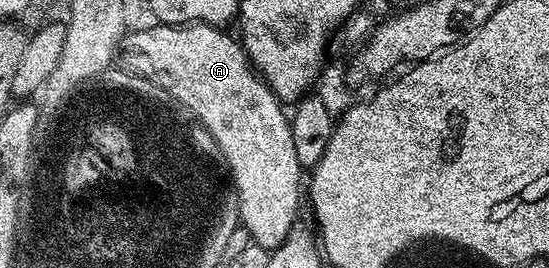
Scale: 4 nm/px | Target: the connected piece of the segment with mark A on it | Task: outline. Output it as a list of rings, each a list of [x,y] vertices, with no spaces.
[[[192,23],[190,25],[160,25],[153,29],[146,29],[140,32],[127,33],[122,39],[121,59],[123,57],[122,66],[126,70],[131,71],[134,75],[157,84],[161,89],[165,89],[177,101],[186,103],[189,110],[196,115],[201,125],[209,131],[216,139],[220,151],[224,155],[224,161],[231,173],[231,179],[235,183],[235,188],[239,193],[240,199],[240,224],[251,234],[252,243],[261,245],[268,249],[274,249],[282,245],[287,239],[287,235],[291,232],[291,228],[296,226],[297,219],[295,214],[299,211],[299,174],[301,168],[297,161],[297,153],[293,149],[293,133],[291,132],[291,120],[288,112],[285,110],[284,104],[271,91],[271,86],[259,76],[258,71],[251,66],[251,60],[247,58],[247,53],[243,49],[243,44],[238,38],[235,39],[231,35],[226,35],[226,30],[218,27],[210,27],[208,23]]]

